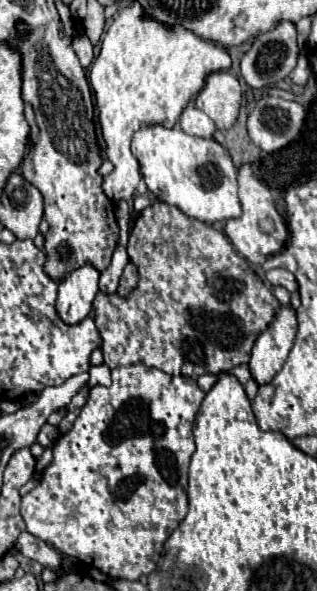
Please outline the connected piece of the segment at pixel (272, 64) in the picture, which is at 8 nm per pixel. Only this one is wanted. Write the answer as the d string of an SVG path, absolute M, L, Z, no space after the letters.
M282 20L276 28L258 34L250 46L250 50L242 56L240 62L240 72L242 78L246 80L246 84L250 88L258 88L258 90L266 90L276 86L280 80L284 80L296 66L296 58L298 58L298 46L296 46L296 26L292 22Z

